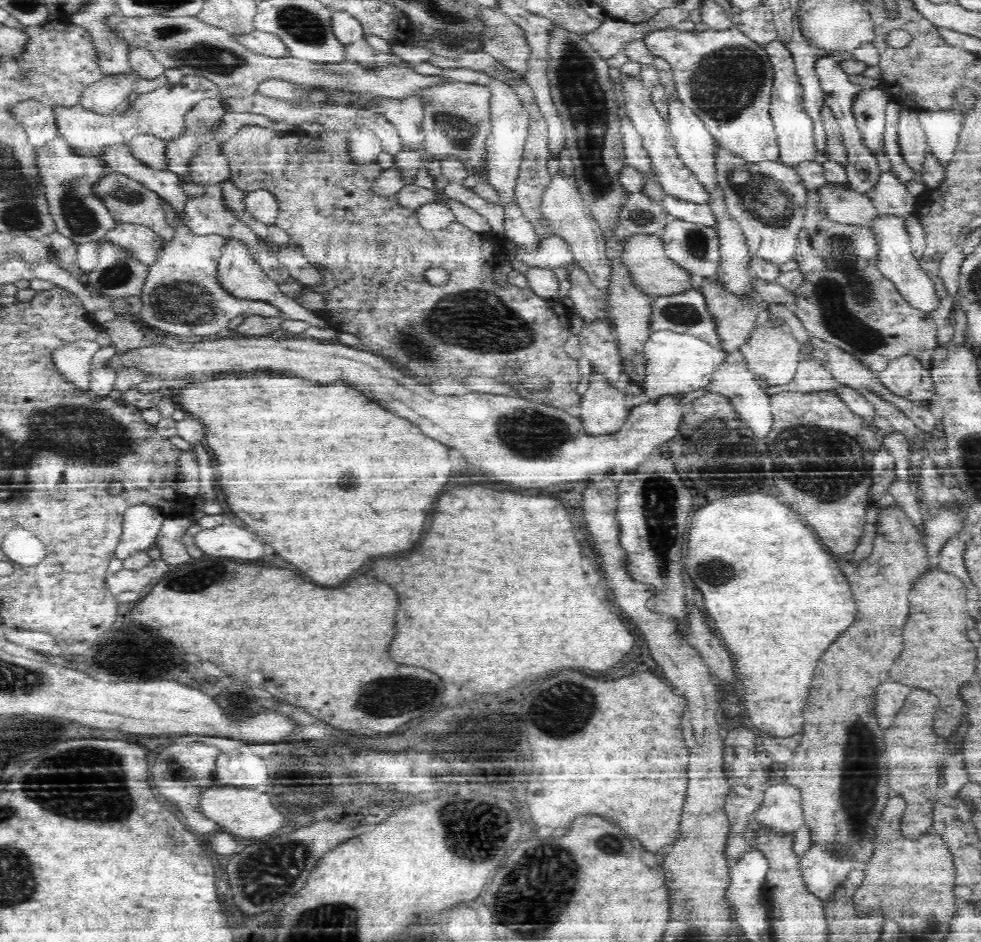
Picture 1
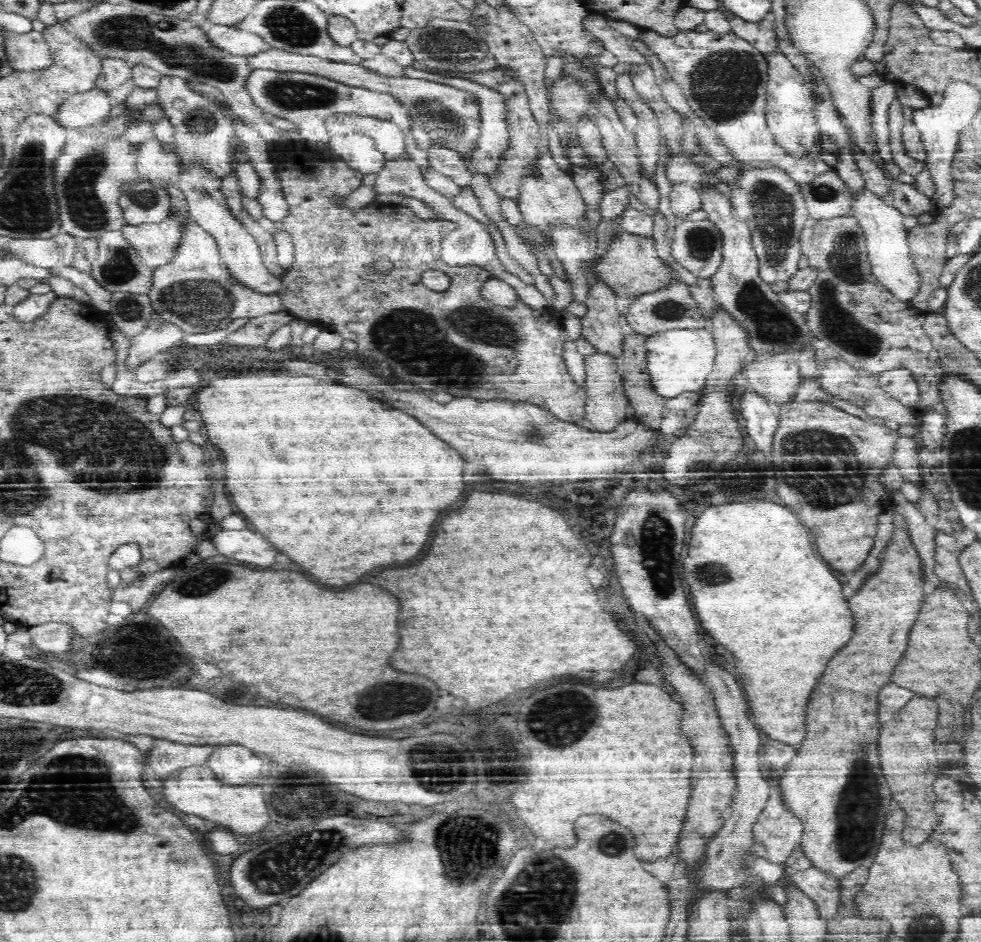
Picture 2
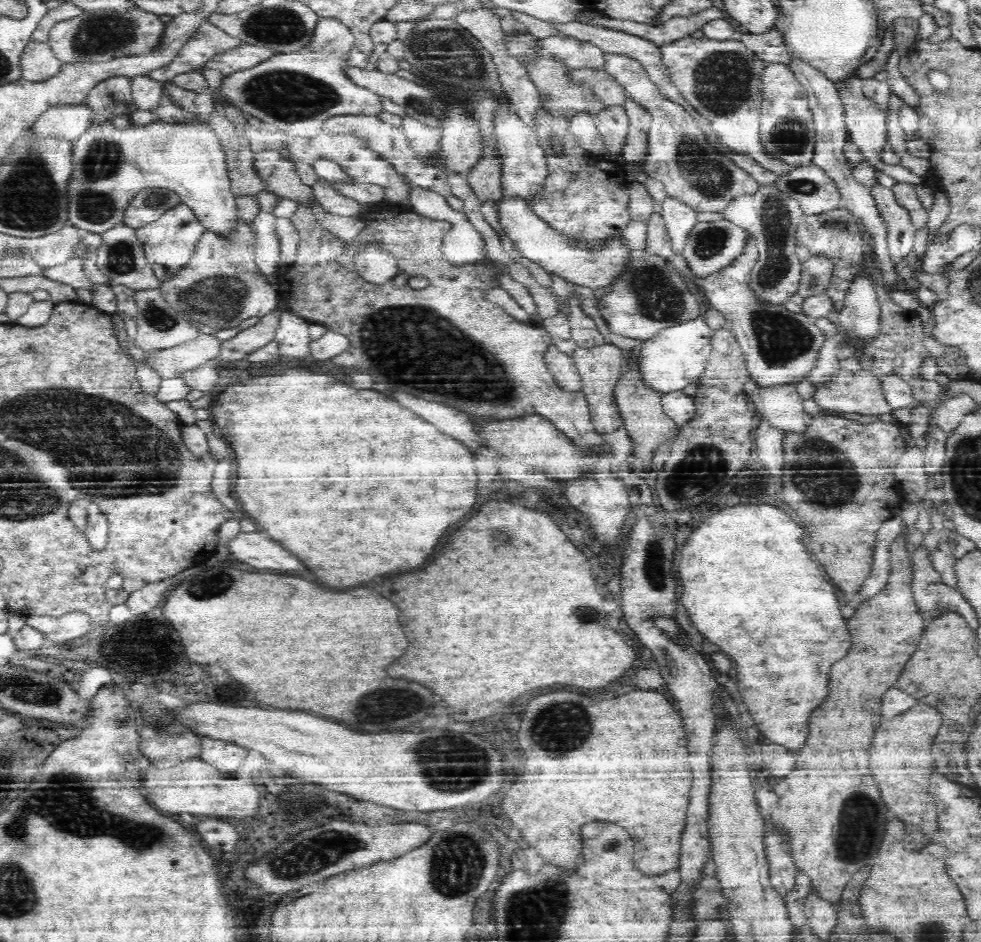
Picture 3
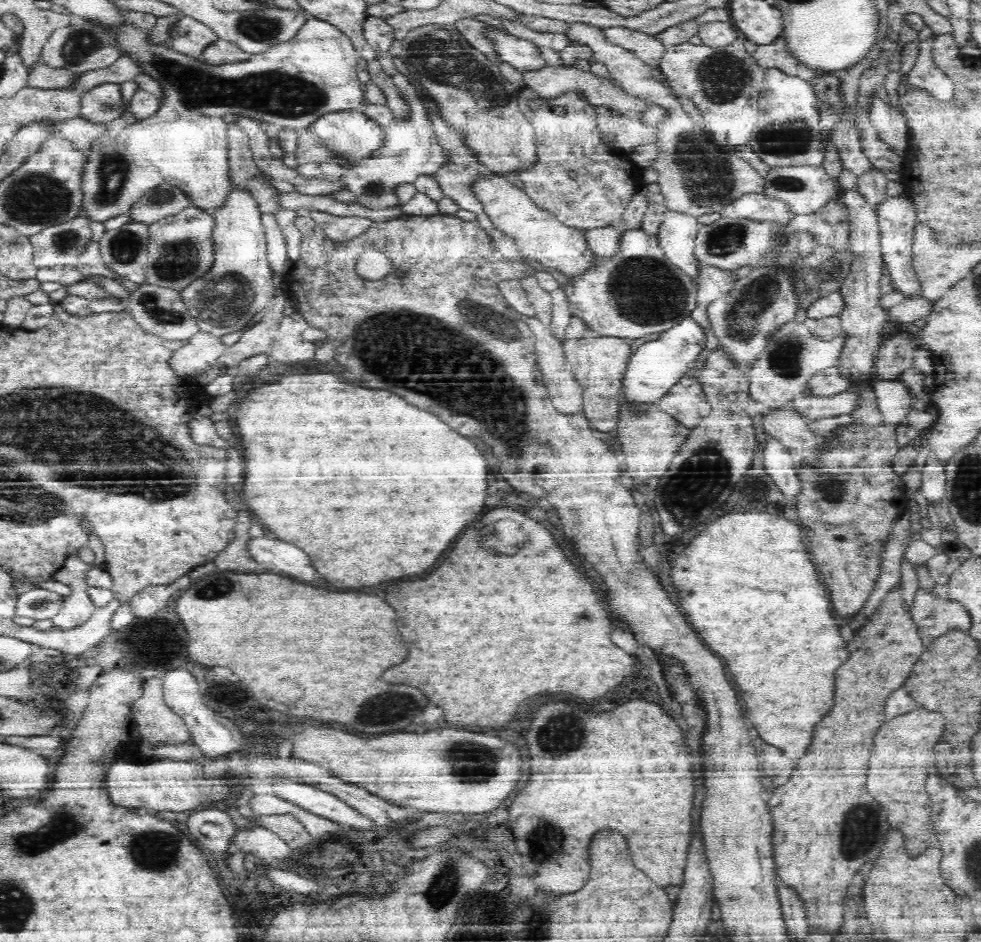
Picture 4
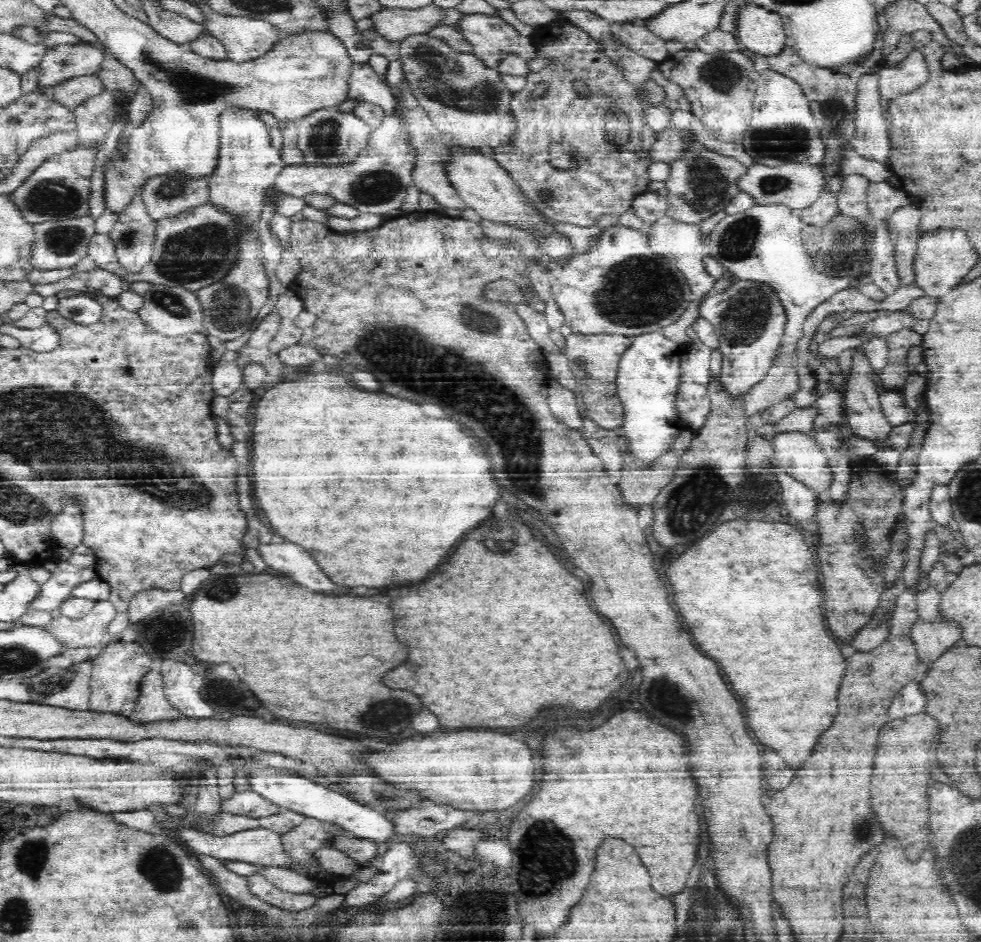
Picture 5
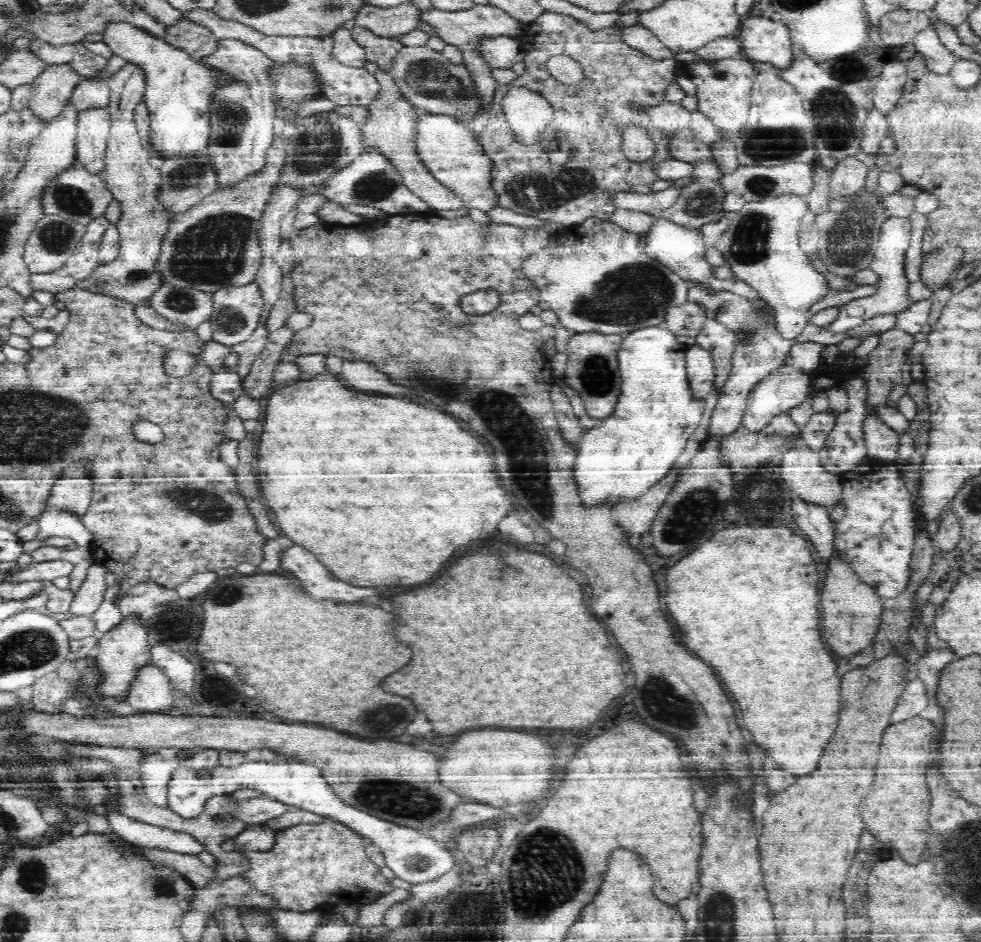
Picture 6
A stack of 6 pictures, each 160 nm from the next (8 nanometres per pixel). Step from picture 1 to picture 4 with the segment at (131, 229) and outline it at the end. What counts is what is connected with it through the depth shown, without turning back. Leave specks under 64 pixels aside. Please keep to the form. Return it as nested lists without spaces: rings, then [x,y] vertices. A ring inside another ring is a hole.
[[[188,206],[176,215],[166,216],[148,225],[147,282],[177,291],[208,272],[212,264],[213,245],[210,236],[215,218]]]

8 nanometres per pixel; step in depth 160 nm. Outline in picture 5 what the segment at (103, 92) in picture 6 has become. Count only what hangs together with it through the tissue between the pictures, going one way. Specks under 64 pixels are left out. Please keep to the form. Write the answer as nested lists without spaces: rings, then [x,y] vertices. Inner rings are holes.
[[[97,75],[70,76],[56,84],[36,84],[37,90],[70,109],[76,108],[103,88],[102,79]]]

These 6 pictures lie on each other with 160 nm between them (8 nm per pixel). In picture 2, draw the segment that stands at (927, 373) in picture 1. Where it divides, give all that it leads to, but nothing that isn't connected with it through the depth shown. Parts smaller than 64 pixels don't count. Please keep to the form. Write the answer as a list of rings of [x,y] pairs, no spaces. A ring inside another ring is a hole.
[[[898,367],[877,374],[881,387],[892,398],[906,406],[915,406],[920,398],[918,381],[906,367]]]

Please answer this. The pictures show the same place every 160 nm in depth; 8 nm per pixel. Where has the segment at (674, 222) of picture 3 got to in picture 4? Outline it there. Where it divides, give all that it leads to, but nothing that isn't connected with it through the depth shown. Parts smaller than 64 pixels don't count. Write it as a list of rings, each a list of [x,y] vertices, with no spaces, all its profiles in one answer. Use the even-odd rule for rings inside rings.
[[[667,209],[657,240],[668,260],[681,268],[695,283],[700,268],[692,256],[692,248],[699,226],[697,217]]]

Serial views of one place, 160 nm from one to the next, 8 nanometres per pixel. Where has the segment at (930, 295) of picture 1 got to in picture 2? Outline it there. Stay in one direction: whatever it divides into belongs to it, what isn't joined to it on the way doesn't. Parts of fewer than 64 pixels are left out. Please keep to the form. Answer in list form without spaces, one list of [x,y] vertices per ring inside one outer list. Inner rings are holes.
[[[870,191],[864,194],[857,193],[857,195],[858,204],[854,206],[853,216],[858,219],[865,234],[867,255],[874,276],[888,287],[899,301],[912,302],[920,294],[922,279],[910,252],[910,234],[905,225],[908,221],[906,215]]]

